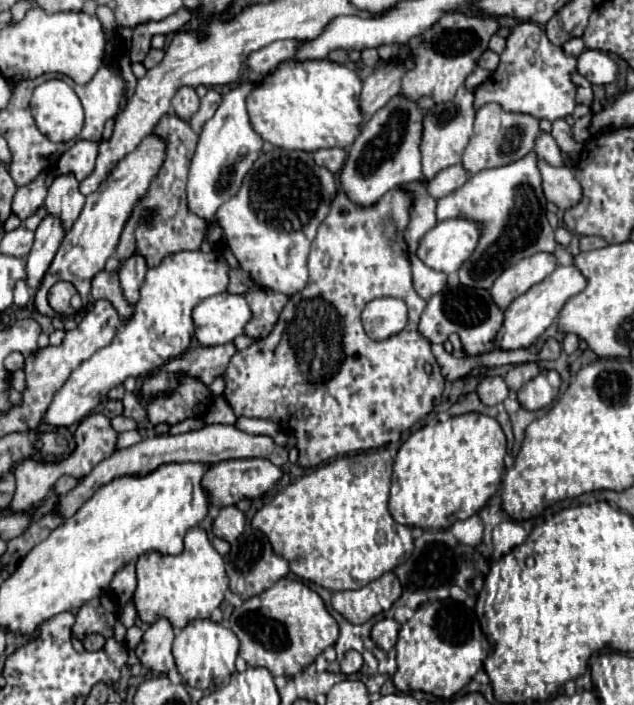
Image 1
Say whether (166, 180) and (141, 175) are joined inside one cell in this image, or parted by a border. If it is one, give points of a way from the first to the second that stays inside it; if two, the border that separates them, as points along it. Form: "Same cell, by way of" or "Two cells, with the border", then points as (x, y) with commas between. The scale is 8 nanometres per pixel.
Two cells, with the border (132, 214), (137, 203), (147, 196), (151, 183), (157, 177), (165, 162), (167, 143), (164, 140)

